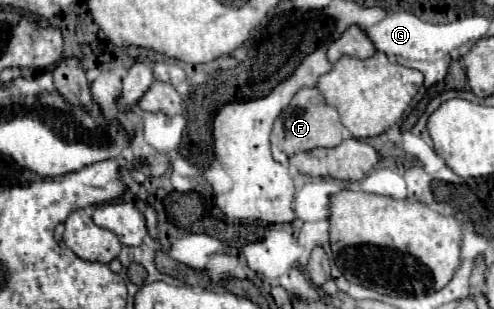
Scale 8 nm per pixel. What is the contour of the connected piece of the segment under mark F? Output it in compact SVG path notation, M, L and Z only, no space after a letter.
M302 87L272 127L272 155L278 163L286 163L298 151L310 151L316 147L336 147L342 143L342 131L344 125L340 121L338 111L324 101L320 91L316 87Z

